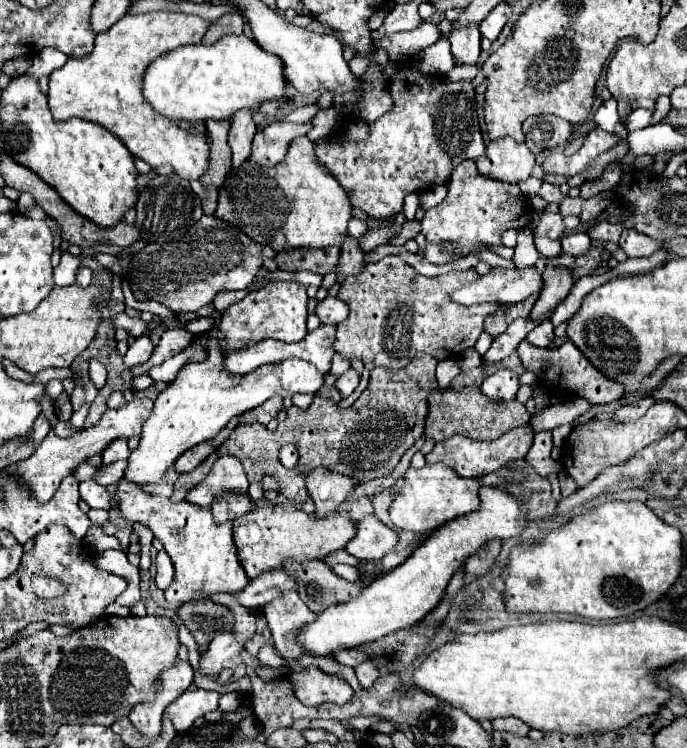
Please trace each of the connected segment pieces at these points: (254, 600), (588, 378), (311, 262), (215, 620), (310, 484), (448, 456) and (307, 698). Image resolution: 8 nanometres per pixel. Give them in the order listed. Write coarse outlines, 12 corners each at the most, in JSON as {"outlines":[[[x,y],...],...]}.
{"outlines":[[[281,570],[251,578],[235,594],[241,606],[265,606],[295,580]],[[570,340],[556,349],[521,342],[527,370],[553,390],[593,404],[619,400],[623,384],[599,374]],[[339,246],[279,252],[279,270],[327,274],[339,262]],[[187,602],[177,616],[205,654],[217,632],[233,630],[231,610]],[[313,470],[307,490],[323,518],[359,486],[331,470]],[[529,424],[497,440],[451,436],[425,456],[461,476],[497,472],[527,456]],[[319,666],[291,672],[297,700],[345,704],[353,688]]]}

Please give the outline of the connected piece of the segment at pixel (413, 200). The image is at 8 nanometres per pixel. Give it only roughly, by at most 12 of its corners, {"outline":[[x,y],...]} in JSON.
{"outline":[[407,194],[403,212],[407,220],[415,218],[419,194]]}

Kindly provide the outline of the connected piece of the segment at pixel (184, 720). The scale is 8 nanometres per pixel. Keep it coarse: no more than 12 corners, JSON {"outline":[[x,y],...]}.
{"outline":[[185,692],[165,712],[175,730],[219,706],[219,692]]}

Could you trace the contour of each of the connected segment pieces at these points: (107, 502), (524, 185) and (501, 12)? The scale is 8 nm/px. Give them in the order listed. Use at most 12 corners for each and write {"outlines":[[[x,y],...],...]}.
{"outlines":[[[95,480],[81,482],[79,494],[91,508],[113,506],[113,494]],[[529,176],[517,186],[525,196],[539,192],[543,180]],[[497,4],[479,24],[481,34],[495,42],[509,16],[509,4]]]}

